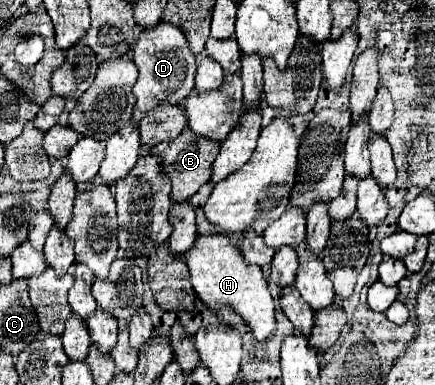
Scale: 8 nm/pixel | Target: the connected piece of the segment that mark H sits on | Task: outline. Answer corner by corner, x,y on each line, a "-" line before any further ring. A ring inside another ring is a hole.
216,234
216,236
198,236
196,244
186,252
186,264
190,268
190,278
194,292
198,298
212,310
218,312
222,308
234,310
254,340
264,342
276,330
276,310
274,300
268,292
266,278
262,276
260,266
248,266
236,246
232,246
230,238

